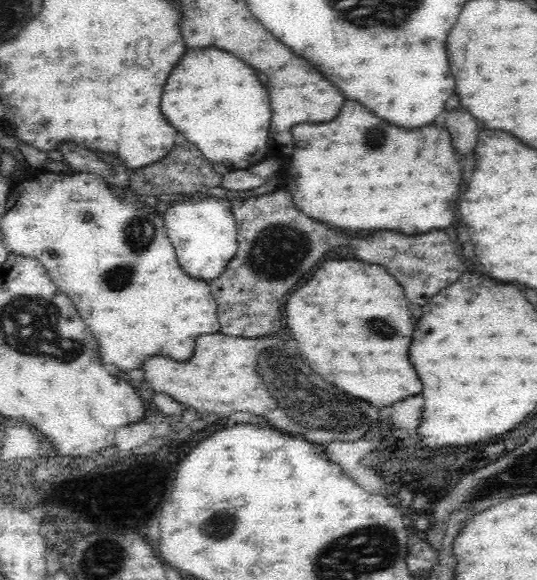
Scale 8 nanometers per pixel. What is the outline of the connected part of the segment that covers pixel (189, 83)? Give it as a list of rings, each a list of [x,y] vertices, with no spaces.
[[[189,49],[185,59],[181,59],[181,63],[171,71],[167,79],[161,111],[167,123],[171,123],[189,143],[197,145],[199,151],[212,163],[222,163],[229,169],[249,170],[261,163],[267,155],[267,133],[271,121],[269,93],[257,81],[255,71],[227,51]]]

